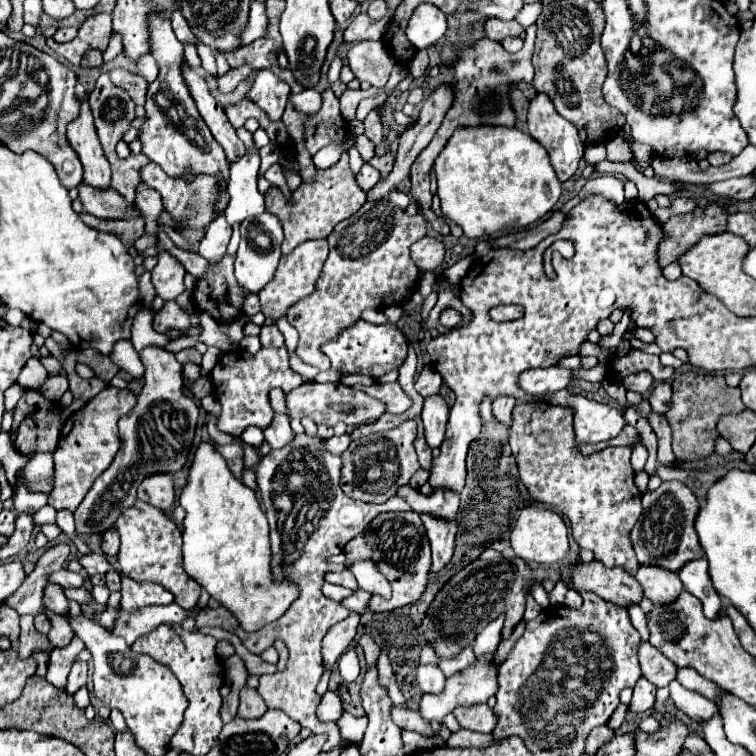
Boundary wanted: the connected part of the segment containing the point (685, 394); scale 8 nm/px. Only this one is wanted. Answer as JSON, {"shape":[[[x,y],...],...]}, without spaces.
{"shape":[[[683,373],[673,379],[673,399],[671,409],[665,413],[673,427],[673,453],[677,459],[705,459],[715,451],[715,441],[719,437],[717,423],[727,413],[741,413],[745,405],[741,403],[739,389],[731,389],[723,375],[703,375],[703,373]]]}

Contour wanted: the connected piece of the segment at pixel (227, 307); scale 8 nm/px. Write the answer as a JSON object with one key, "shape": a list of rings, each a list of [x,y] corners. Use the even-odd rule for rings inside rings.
{"shape":[[[223,255],[221,261],[209,263],[205,275],[197,279],[193,303],[197,311],[211,315],[217,323],[231,323],[243,313],[243,303],[251,291],[245,291],[233,275],[235,255]]]}

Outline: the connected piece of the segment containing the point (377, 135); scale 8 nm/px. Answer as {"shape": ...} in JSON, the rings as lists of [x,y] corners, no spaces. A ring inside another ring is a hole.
{"shape":[[[369,113],[363,123],[365,123],[365,135],[373,141],[375,147],[379,147],[381,141],[383,141],[383,127],[381,127],[379,115],[377,113]]]}

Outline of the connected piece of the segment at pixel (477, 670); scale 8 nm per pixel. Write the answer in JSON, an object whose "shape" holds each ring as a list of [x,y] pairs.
{"shape":[[[499,615],[495,621],[491,621],[477,637],[475,637],[475,647],[473,647],[473,651],[475,651],[475,663],[473,665],[469,665],[465,671],[461,671],[461,673],[457,673],[457,675],[453,675],[453,677],[449,677],[447,679],[447,683],[445,683],[445,689],[441,691],[441,693],[437,693],[437,695],[423,695],[423,699],[421,699],[421,709],[419,709],[419,713],[423,715],[423,719],[427,719],[427,721],[441,721],[447,713],[453,713],[453,709],[457,709],[457,707],[465,707],[465,705],[477,705],[477,703],[487,703],[487,699],[489,697],[493,697],[495,693],[497,693],[497,687],[499,687],[499,683],[497,683],[497,673],[499,673],[499,669],[497,669],[497,663],[495,663],[495,651],[497,651],[497,647],[499,647],[499,643],[501,643],[501,633],[503,633],[503,623],[505,623],[505,615]]]}

